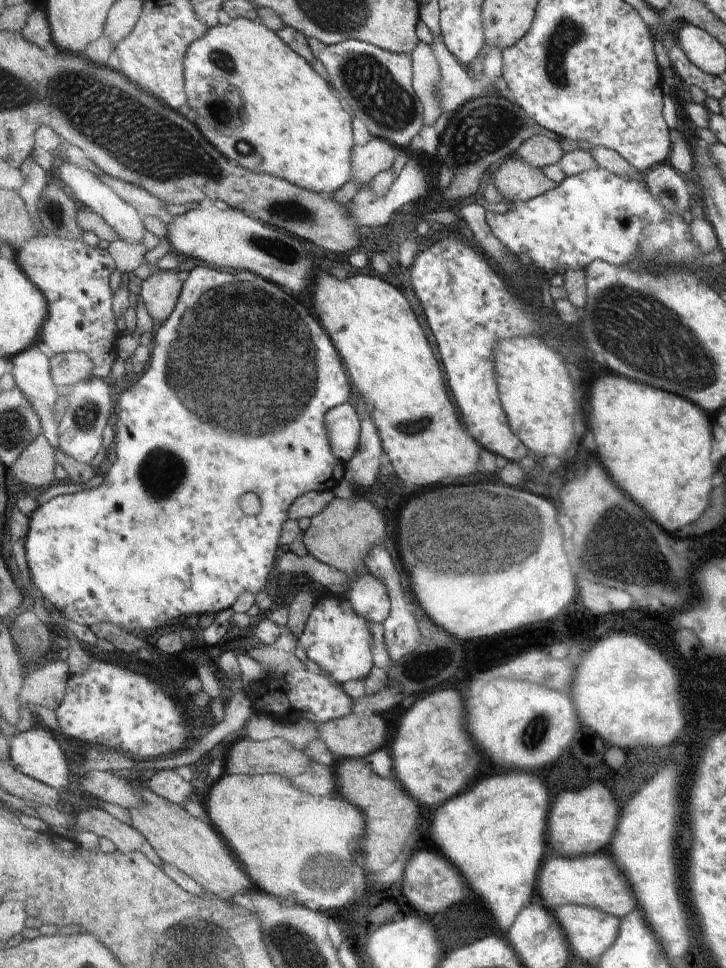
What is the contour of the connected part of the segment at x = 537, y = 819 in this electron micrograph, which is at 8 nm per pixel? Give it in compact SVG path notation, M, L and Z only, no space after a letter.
M508 772L486 776L486 780L480 780L473 786L474 788L455 796L444 804L444 808L438 810L438 818L432 824L434 826L432 838L446 858L452 858L456 866L460 864L461 871L470 880L468 884L472 884L471 892L474 893L476 890L476 894L482 896L486 908L494 910L500 928L508 932L510 928L514 928L518 916L530 906L532 896L536 892L538 874L542 871L544 856L548 850L546 836L548 836L552 798L544 778L530 772Z

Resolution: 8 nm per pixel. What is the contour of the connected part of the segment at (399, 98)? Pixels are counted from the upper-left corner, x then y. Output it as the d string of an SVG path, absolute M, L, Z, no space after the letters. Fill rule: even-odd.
M309 37L309 45L328 68L334 89L355 118L364 120L375 137L413 151L412 145L426 124L424 102L420 100L414 85L412 55L388 52L358 39L327 45L324 41Z

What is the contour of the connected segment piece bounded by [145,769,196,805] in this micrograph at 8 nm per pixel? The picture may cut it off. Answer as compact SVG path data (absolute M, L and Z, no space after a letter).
M176 769L154 772L145 783L154 792L181 805L193 796L196 790L188 780L176 773Z

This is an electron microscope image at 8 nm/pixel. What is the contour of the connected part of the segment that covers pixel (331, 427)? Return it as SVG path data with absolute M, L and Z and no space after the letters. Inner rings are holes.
M344 404L328 412L326 426L332 438L332 450L340 460L350 462L360 448L363 431L363 420L356 406Z

